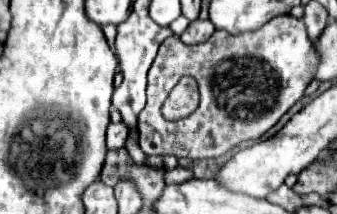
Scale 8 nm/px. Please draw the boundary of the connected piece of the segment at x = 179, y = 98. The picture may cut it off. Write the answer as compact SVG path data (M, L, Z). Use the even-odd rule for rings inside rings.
M180 78L178 86L166 98L161 112L166 120L178 120L188 116L198 106L200 94L194 78Z

